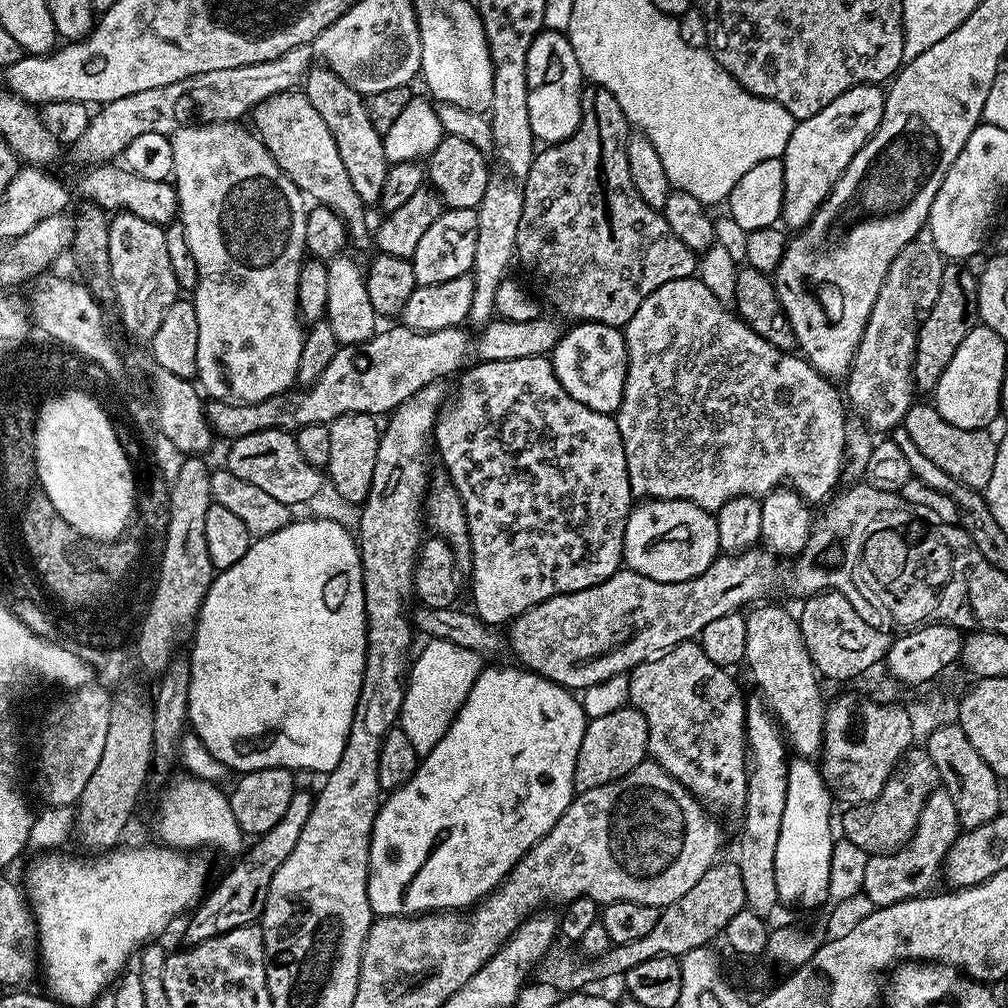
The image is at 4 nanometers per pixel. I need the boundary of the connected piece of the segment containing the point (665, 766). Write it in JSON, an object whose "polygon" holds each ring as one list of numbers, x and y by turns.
{"polygon":[[685,642,675,644,669,652,661,652,645,664,639,664,628,676,631,707,639,710,642,718,646,718,648,756,713,813,739,813,748,800,748,736,744,732,746,696,740,693,732,675,729,669,719,668,710,662,699,643]]}

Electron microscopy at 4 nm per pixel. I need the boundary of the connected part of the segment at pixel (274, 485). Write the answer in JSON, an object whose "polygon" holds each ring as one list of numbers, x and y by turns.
{"polygon":[[267,428,254,434,237,436,229,444,232,445,228,448,227,471,234,473,238,478,242,478,242,482,251,482,254,486,258,486,258,490,266,490,266,494,278,498,278,502,289,506,304,504,307,500,312,500,319,494,320,487,323,484,325,487,326,480,321,469,310,466,305,452,303,453,300,450,302,448,301,443,291,431,283,428]]}

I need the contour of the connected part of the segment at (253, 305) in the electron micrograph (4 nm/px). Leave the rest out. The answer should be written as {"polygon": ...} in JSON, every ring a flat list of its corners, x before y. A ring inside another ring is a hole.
{"polygon":[[231,120,189,122,177,128,170,139,178,220,184,225,186,242,190,246,190,254,194,254,196,263,196,287,191,297,194,310,198,314,198,356,195,379,203,395,212,400,223,400,229,396,233,401,241,404,257,404,266,398,279,396,280,393,289,391,296,384,298,358,302,354,305,334,300,313,296,310,296,287,300,266,306,256,304,239,306,238,307,215,305,197,296,189,294,182,290,182,290,178,286,178,284,171,276,165,274,158,266,150,266,146,255,131,248,129,247,132,242,125,243,123]]}

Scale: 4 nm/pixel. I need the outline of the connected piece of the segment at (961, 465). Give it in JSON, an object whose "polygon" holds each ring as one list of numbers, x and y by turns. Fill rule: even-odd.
{"polygon":[[913,406,913,408,904,415,904,425,902,428,902,432,905,432,905,434,908,435,910,439,912,439,913,446,916,447,918,451,920,451,917,453,919,453,923,459,934,462,934,466,938,466,938,470,946,470,946,474,950,474,950,478,954,478,958,482,962,482,964,485,966,485,967,488,975,488,977,490,983,490,987,488,988,483,990,482,990,474,994,474,994,458,996,457,997,446,997,441,994,439,994,436,992,440,992,436,990,434,991,431,982,428,975,428,974,430,962,430,958,426,950,426,950,422,946,422,945,420,940,420,939,422,935,422,936,424,932,424,933,417,930,415,930,412,930,417,928,417,927,410,924,408,919,408,920,407]]}

